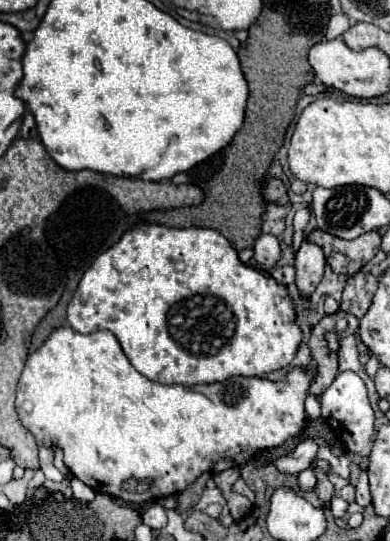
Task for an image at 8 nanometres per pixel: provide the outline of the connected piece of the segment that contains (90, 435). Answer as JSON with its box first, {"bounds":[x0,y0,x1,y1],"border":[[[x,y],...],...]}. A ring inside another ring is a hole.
{"bounds":[16,328,316,502],"border":[[[58,328],[50,334],[50,338],[42,344],[40,350],[36,350],[34,354],[28,356],[24,372],[20,376],[18,382],[18,392],[16,392],[16,412],[22,420],[22,424],[36,436],[36,440],[44,446],[52,446],[56,444],[58,448],[64,450],[64,462],[70,468],[70,472],[82,480],[84,484],[88,484],[94,492],[102,492],[102,494],[110,494],[110,496],[118,496],[126,502],[146,502],[146,500],[158,500],[158,498],[166,498],[166,496],[174,496],[176,492],[186,490],[200,474],[208,472],[208,474],[218,474],[224,472],[228,468],[240,468],[242,464],[246,464],[248,460],[252,460],[260,450],[270,450],[270,448],[278,448],[282,446],[286,440],[296,438],[306,422],[306,410],[304,410],[304,400],[308,396],[310,384],[316,378],[316,368],[308,366],[308,368],[292,368],[284,380],[280,382],[270,382],[266,378],[246,378],[246,376],[234,376],[228,378],[224,382],[214,382],[214,384],[204,384],[204,386],[182,386],[182,384],[160,384],[154,380],[148,380],[146,376],[142,376],[126,358],[126,354],[120,348],[120,342],[116,340],[116,336],[108,330],[98,330],[92,334],[80,334],[74,332],[72,328]],[[134,478],[134,480],[150,480],[152,486],[148,492],[142,494],[134,494],[134,492],[124,492],[122,490],[122,482]]]}

